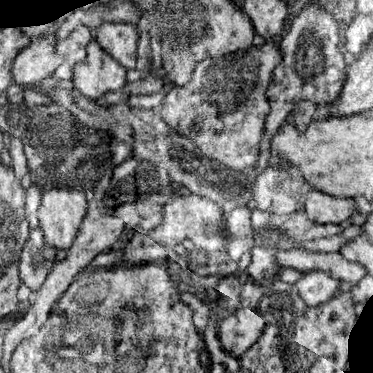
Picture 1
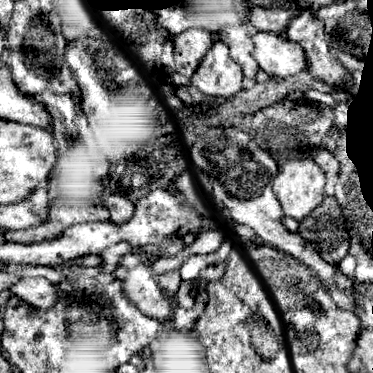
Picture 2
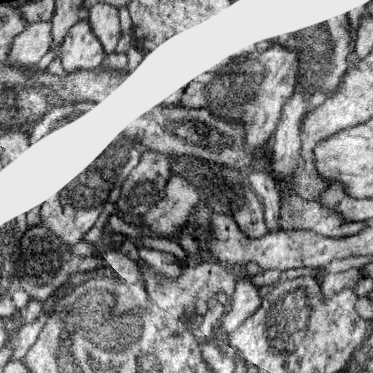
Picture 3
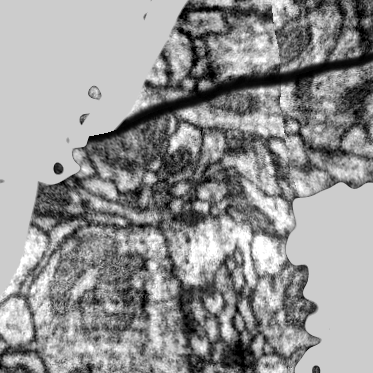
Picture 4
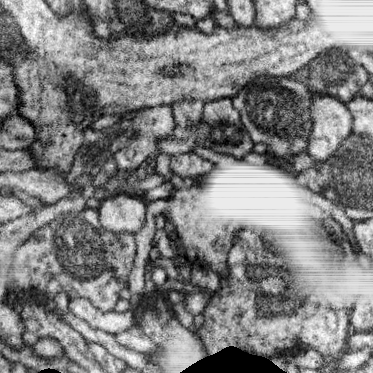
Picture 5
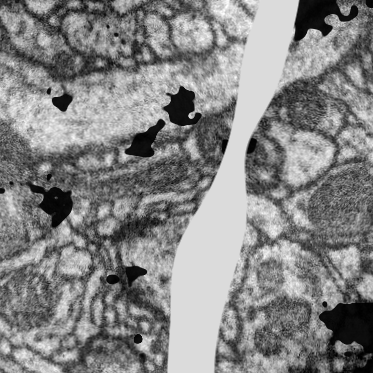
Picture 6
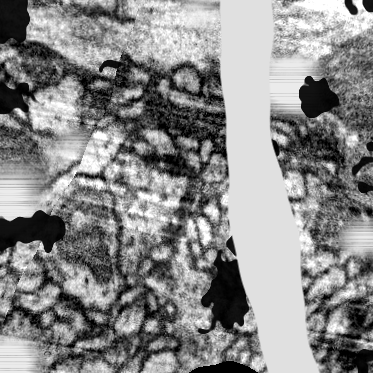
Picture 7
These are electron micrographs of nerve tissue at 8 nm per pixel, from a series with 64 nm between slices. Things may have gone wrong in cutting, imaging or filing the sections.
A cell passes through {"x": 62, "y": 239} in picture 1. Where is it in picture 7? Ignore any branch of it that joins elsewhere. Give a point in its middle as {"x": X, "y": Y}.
{"x": 45, "y": 109}

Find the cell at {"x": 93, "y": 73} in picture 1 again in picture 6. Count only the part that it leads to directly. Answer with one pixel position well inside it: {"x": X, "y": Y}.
{"x": 190, "y": 33}

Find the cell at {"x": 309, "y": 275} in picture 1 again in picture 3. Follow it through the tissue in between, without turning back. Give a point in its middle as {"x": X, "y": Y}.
{"x": 331, "y": 285}

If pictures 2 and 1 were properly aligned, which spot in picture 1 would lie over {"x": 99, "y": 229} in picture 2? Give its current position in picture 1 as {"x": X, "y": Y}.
{"x": 263, "y": 230}

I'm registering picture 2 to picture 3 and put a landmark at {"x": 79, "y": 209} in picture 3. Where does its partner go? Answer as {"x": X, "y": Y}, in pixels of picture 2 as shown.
{"x": 252, "y": 199}

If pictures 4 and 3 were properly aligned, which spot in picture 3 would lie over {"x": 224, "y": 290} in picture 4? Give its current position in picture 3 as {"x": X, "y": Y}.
{"x": 207, "y": 326}

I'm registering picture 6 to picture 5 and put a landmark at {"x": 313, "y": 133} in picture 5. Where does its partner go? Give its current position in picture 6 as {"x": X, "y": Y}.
{"x": 293, "y": 169}

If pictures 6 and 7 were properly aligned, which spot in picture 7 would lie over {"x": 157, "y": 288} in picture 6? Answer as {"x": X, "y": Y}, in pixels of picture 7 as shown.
{"x": 150, "y": 228}

